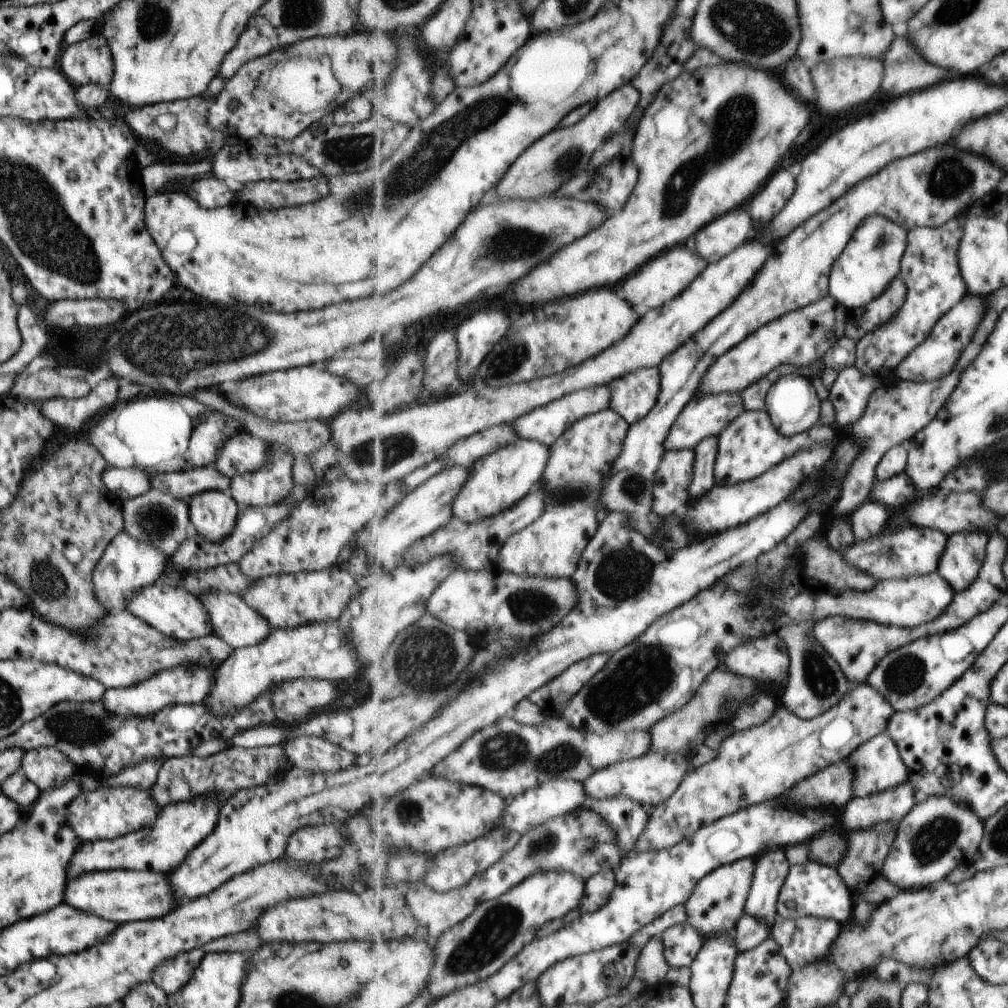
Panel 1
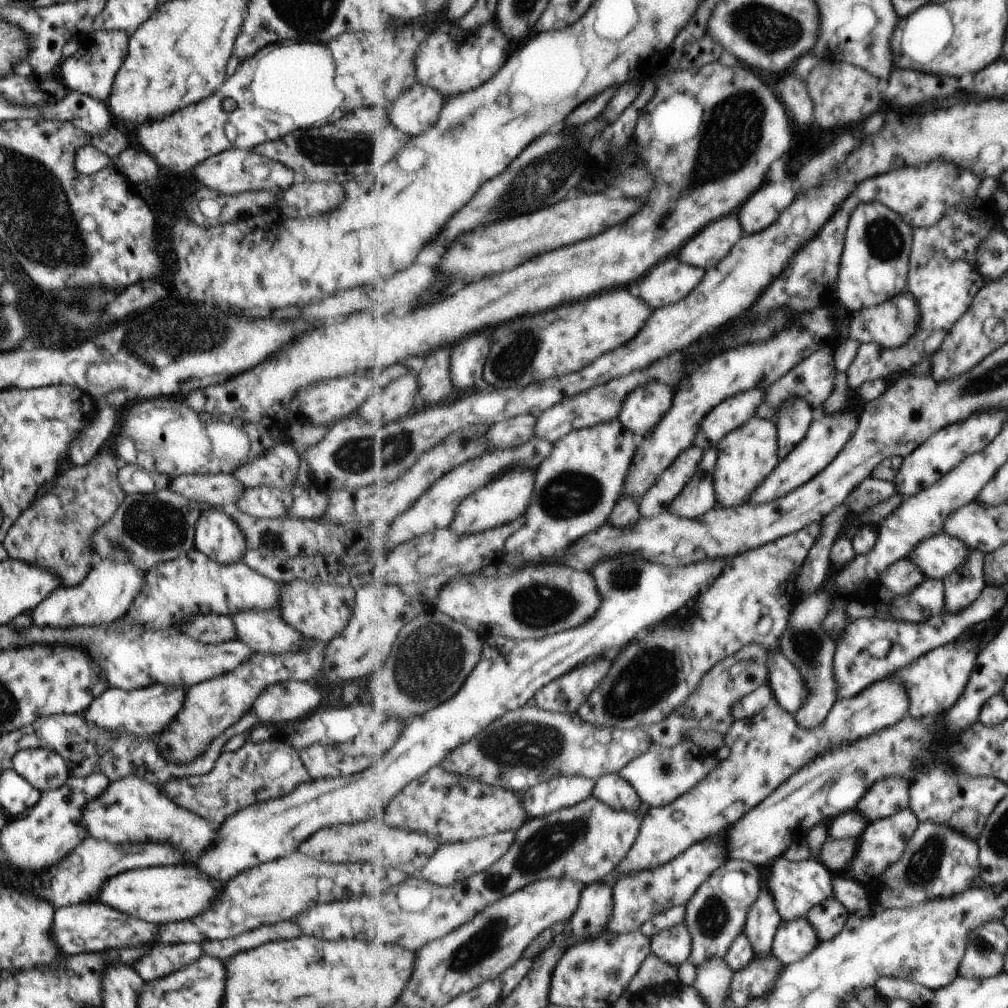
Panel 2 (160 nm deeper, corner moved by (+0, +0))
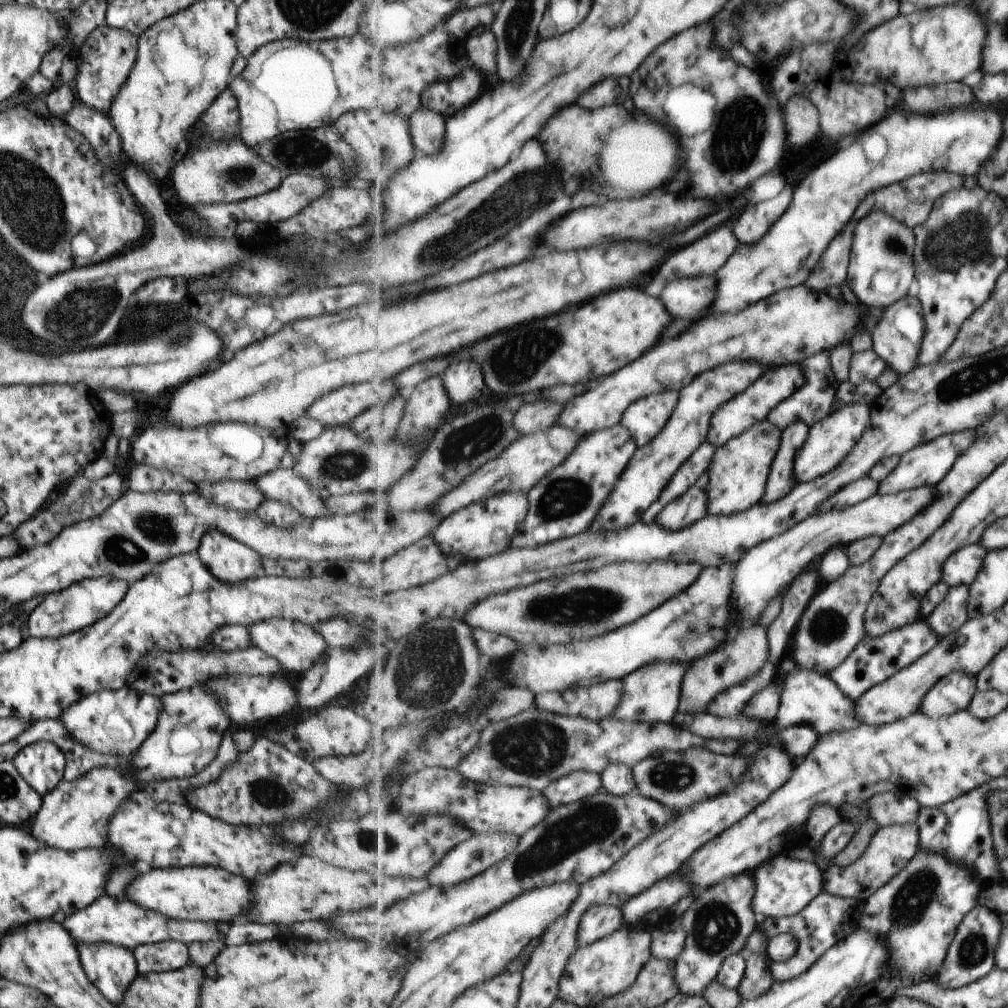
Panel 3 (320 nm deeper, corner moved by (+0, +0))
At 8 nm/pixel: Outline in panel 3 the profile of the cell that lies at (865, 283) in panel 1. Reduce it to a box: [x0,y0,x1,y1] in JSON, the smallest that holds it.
[847,211,916,310]

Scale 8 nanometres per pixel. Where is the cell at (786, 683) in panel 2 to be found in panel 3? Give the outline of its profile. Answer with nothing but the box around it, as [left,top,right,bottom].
[774,666,862,736]

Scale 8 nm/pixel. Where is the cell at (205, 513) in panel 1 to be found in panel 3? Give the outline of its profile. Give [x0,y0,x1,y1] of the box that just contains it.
[196,531,261,583]

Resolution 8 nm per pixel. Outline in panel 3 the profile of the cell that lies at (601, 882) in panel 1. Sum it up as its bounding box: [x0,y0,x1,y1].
[579,905,625,947]

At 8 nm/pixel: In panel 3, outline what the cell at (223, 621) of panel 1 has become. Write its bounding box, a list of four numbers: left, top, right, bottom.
[248,618,326,672]

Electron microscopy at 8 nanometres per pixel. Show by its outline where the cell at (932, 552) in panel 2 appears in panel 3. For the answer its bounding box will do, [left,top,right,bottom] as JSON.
[943,543,988,587]

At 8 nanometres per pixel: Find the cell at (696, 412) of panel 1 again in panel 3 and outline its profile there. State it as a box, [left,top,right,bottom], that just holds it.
[708,365,806,448]

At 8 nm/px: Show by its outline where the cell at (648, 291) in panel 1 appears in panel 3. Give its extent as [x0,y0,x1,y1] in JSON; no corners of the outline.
[661,276,717,320]

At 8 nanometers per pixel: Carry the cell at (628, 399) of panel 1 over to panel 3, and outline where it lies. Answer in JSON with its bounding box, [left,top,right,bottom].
[621,389,680,448]

